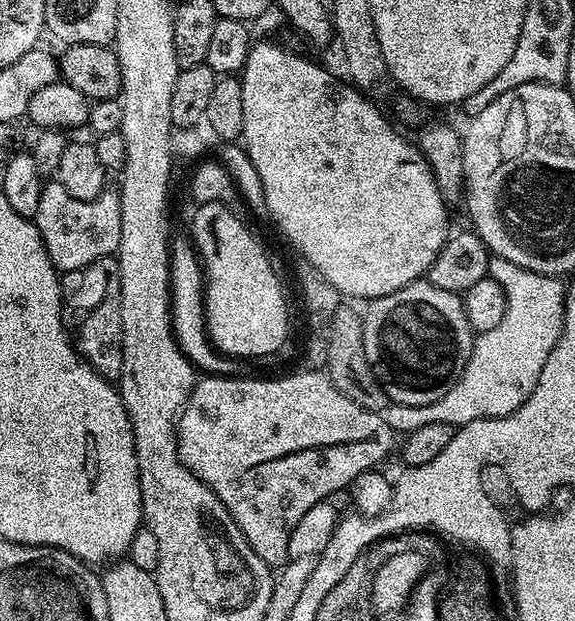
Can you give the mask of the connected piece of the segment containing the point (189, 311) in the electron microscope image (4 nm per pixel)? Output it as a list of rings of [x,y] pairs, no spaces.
[[[172,237],[169,242],[171,248],[171,325],[175,327],[175,340],[183,350],[183,355],[190,358],[200,371],[211,376],[235,376],[240,373],[240,359],[228,356],[215,349],[208,333],[205,317],[205,270],[201,259],[190,237]]]

